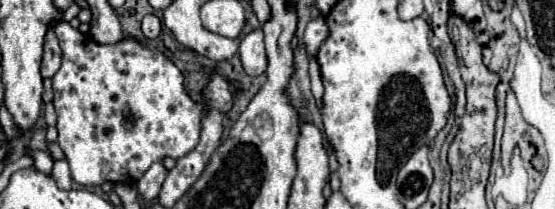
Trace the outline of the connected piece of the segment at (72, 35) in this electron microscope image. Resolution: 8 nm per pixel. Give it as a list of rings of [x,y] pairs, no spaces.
[[[67,21],[57,23],[55,35],[63,51],[61,69],[53,77],[53,105],[59,113],[57,143],[71,167],[71,177],[79,185],[103,185],[105,181],[137,183],[155,161],[163,161],[165,157],[179,159],[197,145],[205,107],[187,97],[181,71],[163,53],[153,53],[153,49],[143,47],[135,39],[123,39],[117,45],[99,45],[91,35],[83,35]]]

